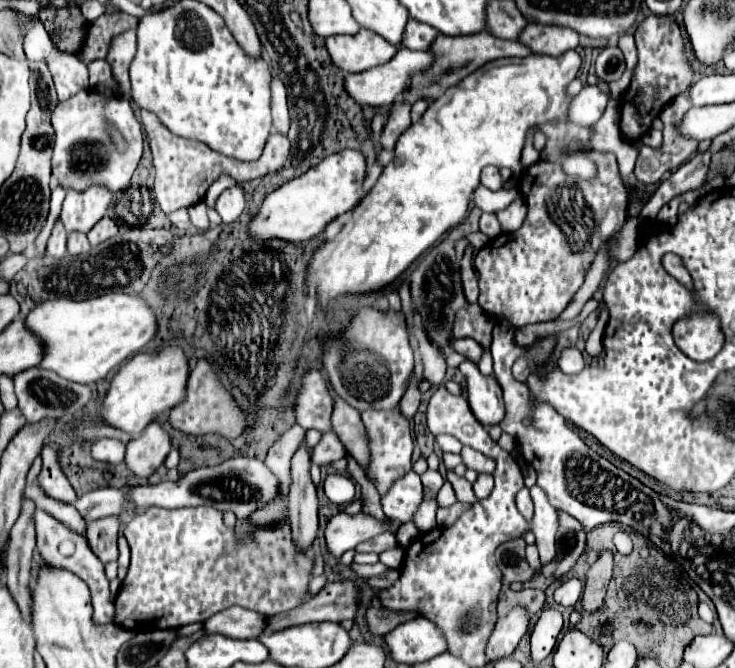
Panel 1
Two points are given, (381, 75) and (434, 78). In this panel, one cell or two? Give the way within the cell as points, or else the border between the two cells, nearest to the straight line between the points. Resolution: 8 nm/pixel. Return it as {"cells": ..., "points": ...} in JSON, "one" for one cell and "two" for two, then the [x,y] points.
{"cells":"two","points":[[401,99],[406,90],[410,88],[411,77],[427,72],[434,65],[437,56],[431,49]]}

